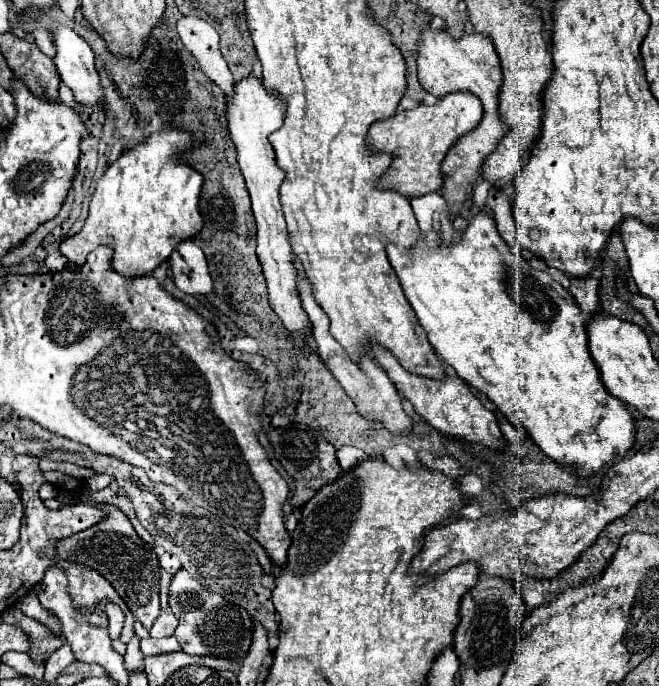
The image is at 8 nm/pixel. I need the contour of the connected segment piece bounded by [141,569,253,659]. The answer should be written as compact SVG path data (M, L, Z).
M179 569L171 579L169 607L173 615L179 619L179 625L175 629L177 639L175 637L141 639L143 655L159 655L159 653L171 653L171 651L181 651L181 649L189 655L209 655L209 653L217 657L233 655L231 659L243 659L247 655L249 645L251 645L251 633L253 633L253 621L249 613L237 603L231 603L223 599L221 595L207 591L185 569Z

